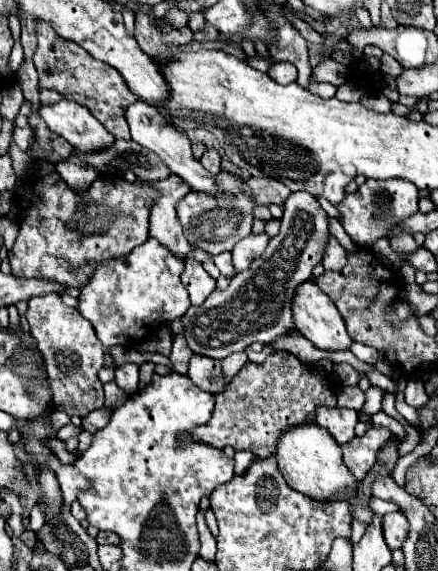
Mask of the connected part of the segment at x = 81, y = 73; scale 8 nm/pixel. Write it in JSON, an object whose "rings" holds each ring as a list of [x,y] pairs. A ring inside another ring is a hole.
{"rings":[[[38,21],[36,35],[38,35],[38,49],[34,53],[34,65],[38,69],[40,87],[56,89],[62,97],[88,107],[88,111],[94,117],[98,117],[100,123],[104,119],[102,125],[116,139],[130,139],[130,129],[126,125],[124,113],[128,105],[136,101],[136,95],[128,89],[124,77],[114,67],[90,57],[90,53],[86,53],[86,49],[82,49],[74,41],[60,37],[50,25],[46,25],[46,21]]]}

